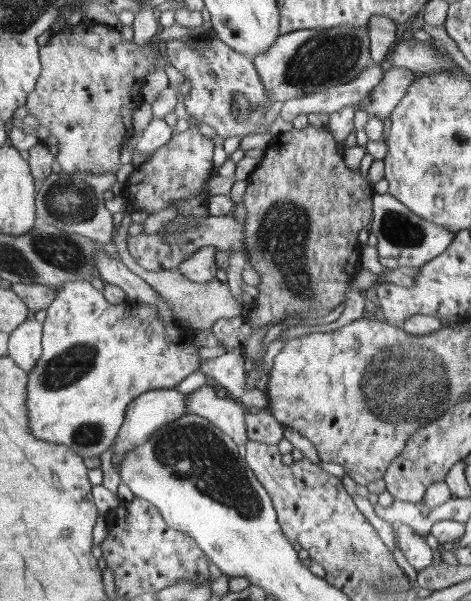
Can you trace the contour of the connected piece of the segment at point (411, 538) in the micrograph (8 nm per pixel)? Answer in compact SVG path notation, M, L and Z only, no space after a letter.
M399 524L398 528L394 529L399 548L402 548L402 552L406 552L408 562L418 571L428 568L434 558L434 552L426 544L425 537L406 524Z

